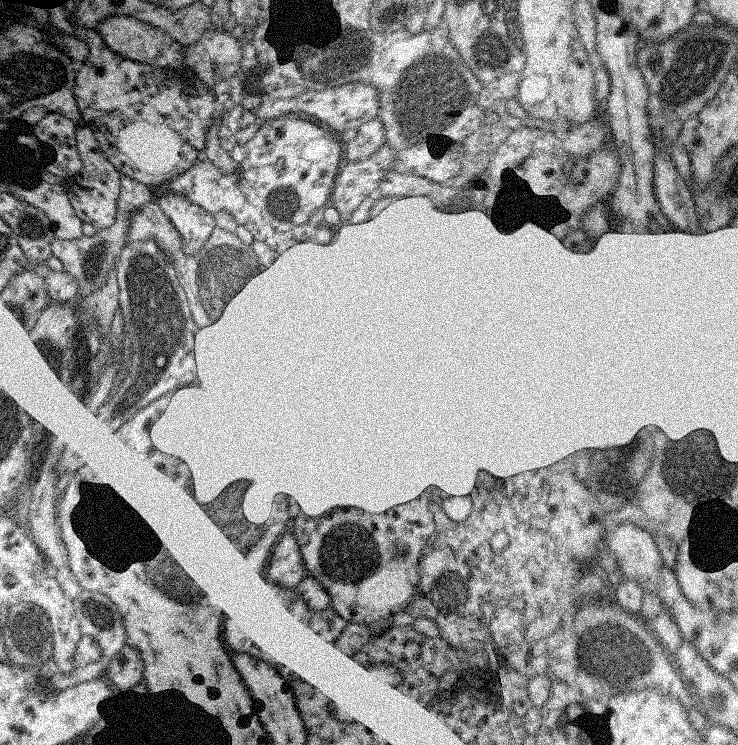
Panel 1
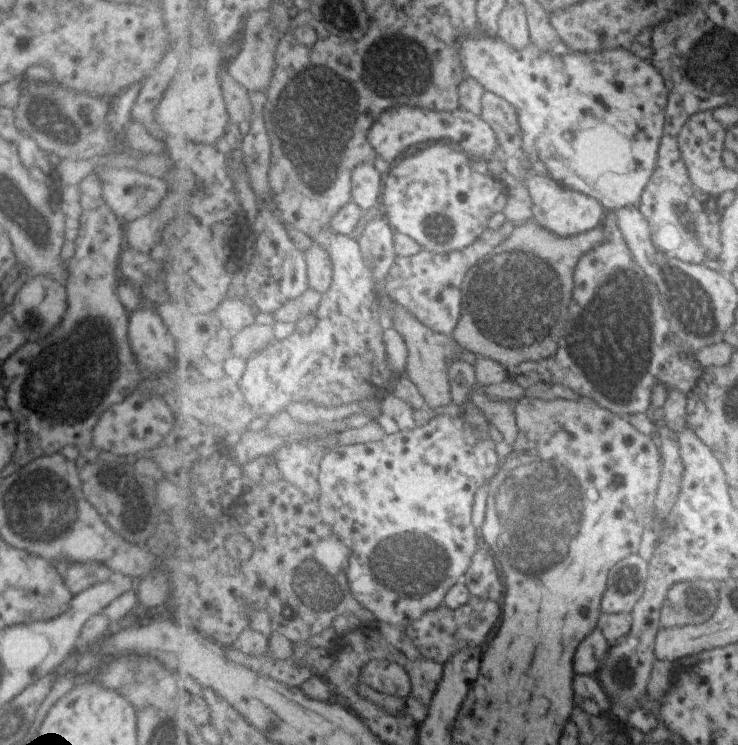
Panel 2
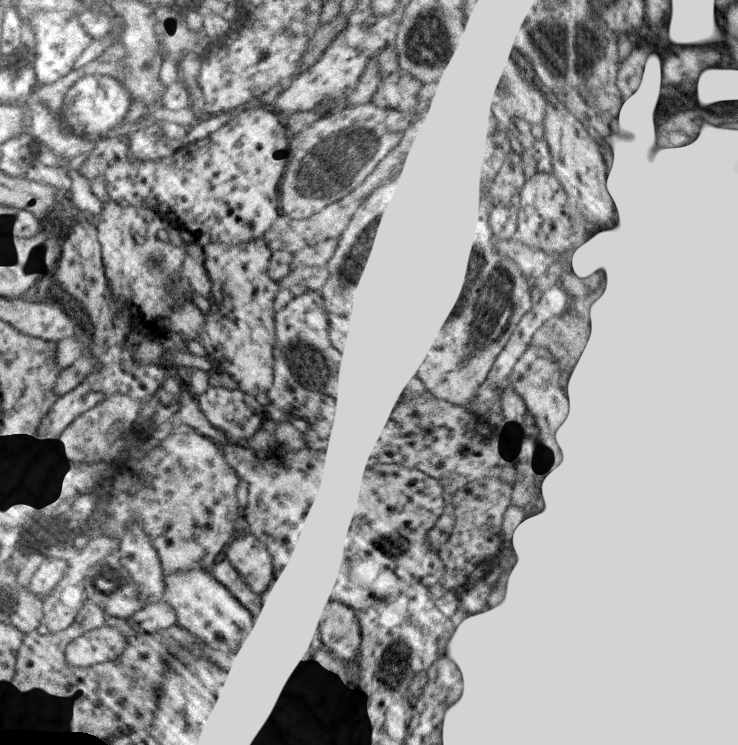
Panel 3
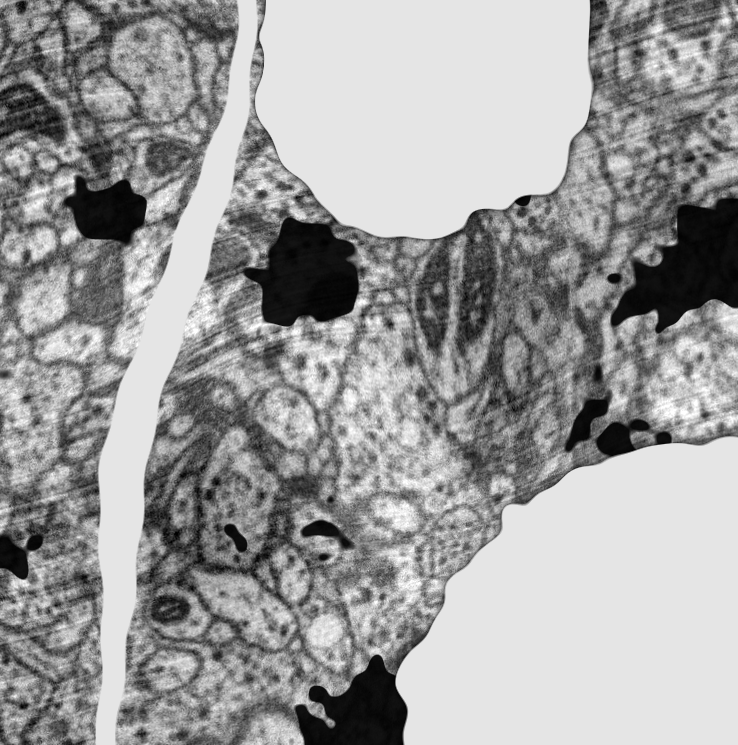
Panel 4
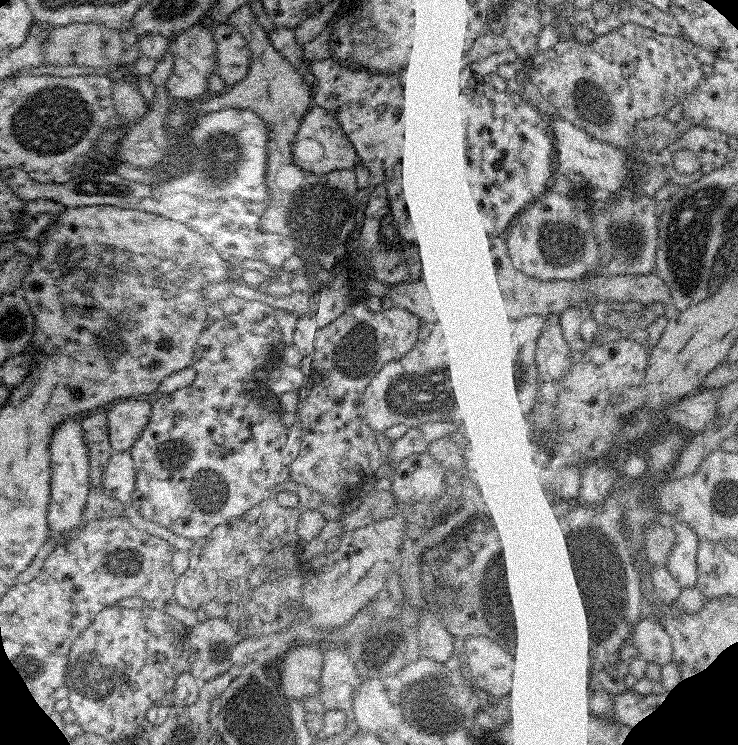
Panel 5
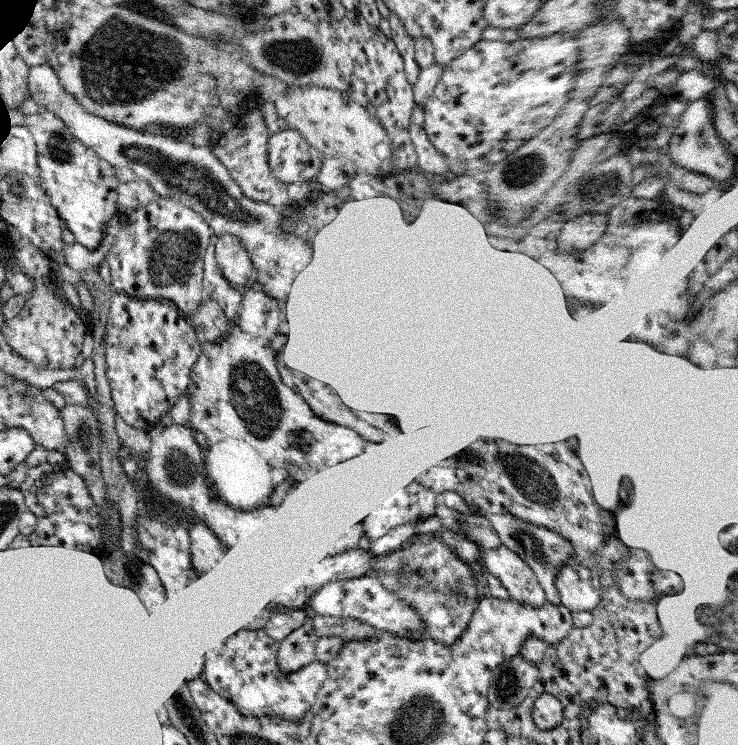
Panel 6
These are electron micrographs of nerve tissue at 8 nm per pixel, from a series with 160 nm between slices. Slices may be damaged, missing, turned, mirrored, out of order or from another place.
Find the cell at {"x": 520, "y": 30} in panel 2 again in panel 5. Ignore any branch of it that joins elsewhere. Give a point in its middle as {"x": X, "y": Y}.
{"x": 523, "y": 24}

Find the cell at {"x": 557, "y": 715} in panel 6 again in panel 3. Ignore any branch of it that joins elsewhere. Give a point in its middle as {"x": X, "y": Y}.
{"x": 100, "y": 644}

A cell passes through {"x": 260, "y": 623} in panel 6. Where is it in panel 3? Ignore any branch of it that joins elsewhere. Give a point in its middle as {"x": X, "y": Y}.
{"x": 38, "y": 318}

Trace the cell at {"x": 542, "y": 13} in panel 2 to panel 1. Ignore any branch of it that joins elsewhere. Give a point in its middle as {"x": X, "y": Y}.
{"x": 200, "y": 55}

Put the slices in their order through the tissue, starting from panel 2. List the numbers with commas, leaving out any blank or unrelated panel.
2, 1, 5, 3, 4, 6

